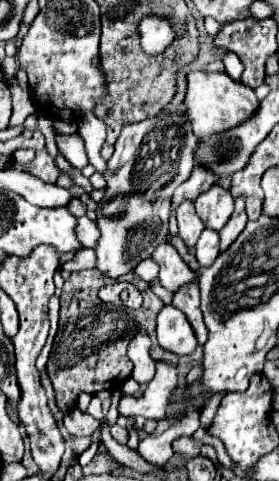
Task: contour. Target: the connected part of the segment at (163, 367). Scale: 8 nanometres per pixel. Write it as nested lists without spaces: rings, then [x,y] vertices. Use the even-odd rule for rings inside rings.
[[[156,360],[156,376],[140,396],[122,396],[118,412],[124,416],[144,416],[162,420],[168,416],[170,398],[178,390],[178,366],[168,360]]]

